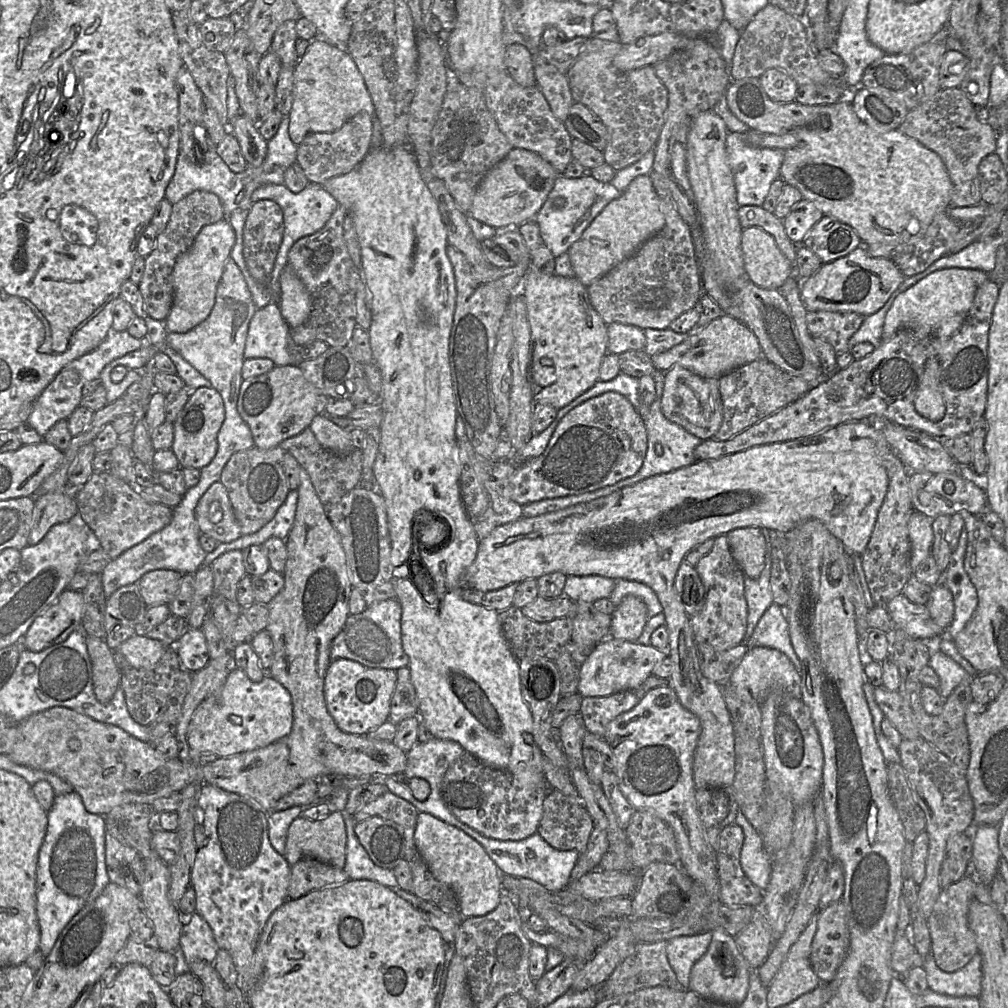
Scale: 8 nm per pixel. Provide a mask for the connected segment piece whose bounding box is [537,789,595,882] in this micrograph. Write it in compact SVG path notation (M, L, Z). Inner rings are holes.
M557 789L547 792L543 803L543 814L537 832L553 848L558 850L576 850L579 859L570 876L570 882L580 879L588 873L586 849L595 822L582 802L576 801L569 795Z

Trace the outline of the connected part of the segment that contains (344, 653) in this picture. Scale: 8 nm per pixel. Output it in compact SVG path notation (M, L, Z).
M396 599L374 603L360 614L349 614L343 628L331 643L331 661L343 658L369 668L391 670L408 667L409 658L402 646L401 615L402 608Z

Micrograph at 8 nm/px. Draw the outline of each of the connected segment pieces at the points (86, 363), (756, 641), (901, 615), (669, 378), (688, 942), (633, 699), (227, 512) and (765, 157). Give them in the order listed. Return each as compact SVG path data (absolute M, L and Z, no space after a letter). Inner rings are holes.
M110 330L105 340L93 351L71 361L63 367L53 381L44 389L41 395L33 402L32 411L27 422L35 428L43 438L46 433L60 420L68 419L80 406L82 388L89 382L100 379L102 370L113 360L140 349L145 339L137 339L127 331Z
M772 603L764 612L755 627L748 647L764 646L777 649L784 653L801 674L801 662L791 642L789 624L784 608Z
M902 593L891 599L885 608L893 622L893 631L902 630L921 639L944 634L945 630L933 621L926 605L915 604Z
M676 365L664 374L661 411L665 418L702 441L713 439L723 419L718 379L704 378L689 369Z
M712 932L677 936L667 940L668 961L683 989L689 989L690 973L695 963L707 952Z
M633 690L602 697L587 696L582 698L580 714L589 732L604 737L608 724L634 708L639 700L640 696Z
M221 482L213 483L199 499L194 512L200 535L228 543L241 536L226 488Z
M728 132L726 154L727 163L733 172L737 204L762 206L771 183L780 178L780 167L784 159L783 150L754 147L746 142L745 133Z

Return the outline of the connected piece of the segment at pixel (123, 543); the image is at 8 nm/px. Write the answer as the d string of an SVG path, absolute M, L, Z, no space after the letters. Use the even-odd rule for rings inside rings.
M93 472L82 487L74 490L74 497L79 515L92 534L92 542L96 547L100 546L112 560L163 529L172 519L172 508L145 501L137 487L109 472Z

